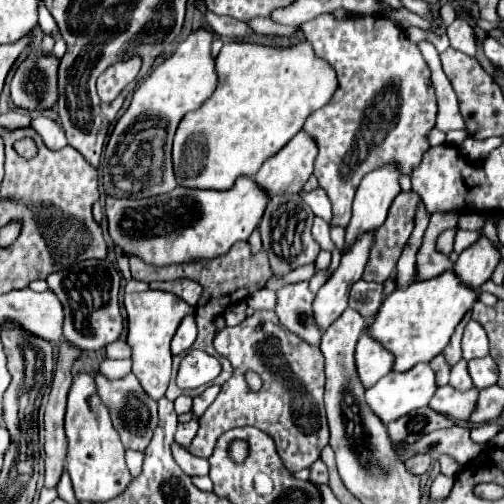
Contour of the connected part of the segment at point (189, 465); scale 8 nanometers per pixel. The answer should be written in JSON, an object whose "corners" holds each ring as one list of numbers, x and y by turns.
{"corners":[[173,443,171,447,173,459,177,461,177,465,189,475,207,475,209,473,209,461,207,459,201,459,201,457,195,457,191,455,187,449,183,449,181,445]]}

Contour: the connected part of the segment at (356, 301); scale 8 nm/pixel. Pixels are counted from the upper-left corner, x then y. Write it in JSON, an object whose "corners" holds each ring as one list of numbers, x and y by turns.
{"corners":[[359,279,351,287,349,307,357,309,367,321,373,319,381,301,383,301,383,285,379,285,379,283,367,283,367,281]]}

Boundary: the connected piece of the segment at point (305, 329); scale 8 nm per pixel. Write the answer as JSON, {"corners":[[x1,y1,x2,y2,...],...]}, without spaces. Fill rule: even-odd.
{"corners":[[307,281,285,285,283,289,277,291,275,313,281,325,291,329,295,335,305,339,307,343,319,345,321,331,313,321,313,311,311,311,313,297,315,295,309,291]]}

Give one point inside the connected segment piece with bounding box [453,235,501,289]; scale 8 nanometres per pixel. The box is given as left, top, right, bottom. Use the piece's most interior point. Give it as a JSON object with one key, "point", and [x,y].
{"point":[475,265]}

